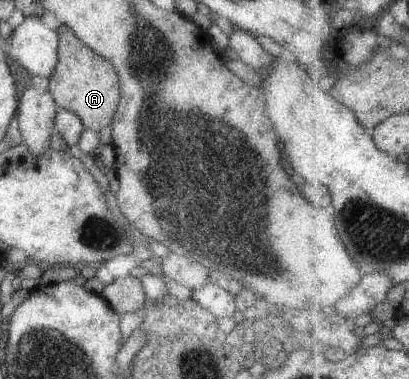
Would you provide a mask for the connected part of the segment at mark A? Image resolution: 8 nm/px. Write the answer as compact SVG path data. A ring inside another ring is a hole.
M61 24L56 28L58 35L57 46L57 65L53 69L53 73L48 77L48 90L54 99L57 108L70 111L73 115L80 118L81 123L87 129L98 132L103 127L110 127L112 115L114 114L117 103L119 103L120 85L118 75L113 66L104 57L97 55L91 51L65 24Z

